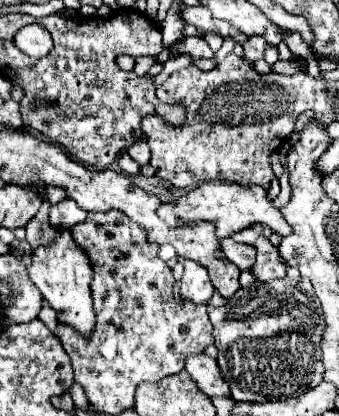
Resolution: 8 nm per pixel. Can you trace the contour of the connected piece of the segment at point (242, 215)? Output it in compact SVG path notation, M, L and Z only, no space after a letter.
M202 183L200 187L196 187L188 195L184 195L184 197L172 201L172 203L160 205L158 215L170 227L176 227L178 221L182 221L182 223L210 221L216 227L216 237L218 239L230 237L232 233L242 231L244 227L254 225L254 223L264 223L274 233L288 235L290 225L284 221L282 213L276 207L272 207L272 201L266 195L268 195L268 191L264 187L260 187L260 185L244 187L244 185L236 185L236 183Z

